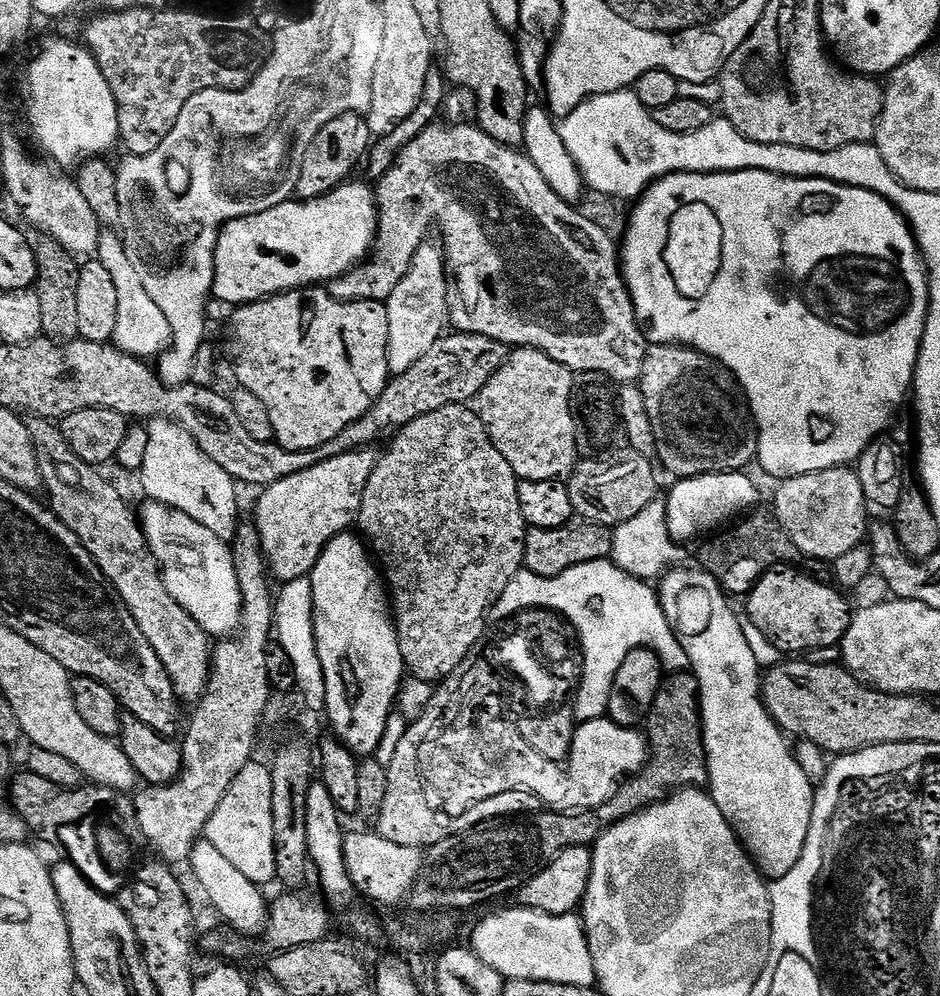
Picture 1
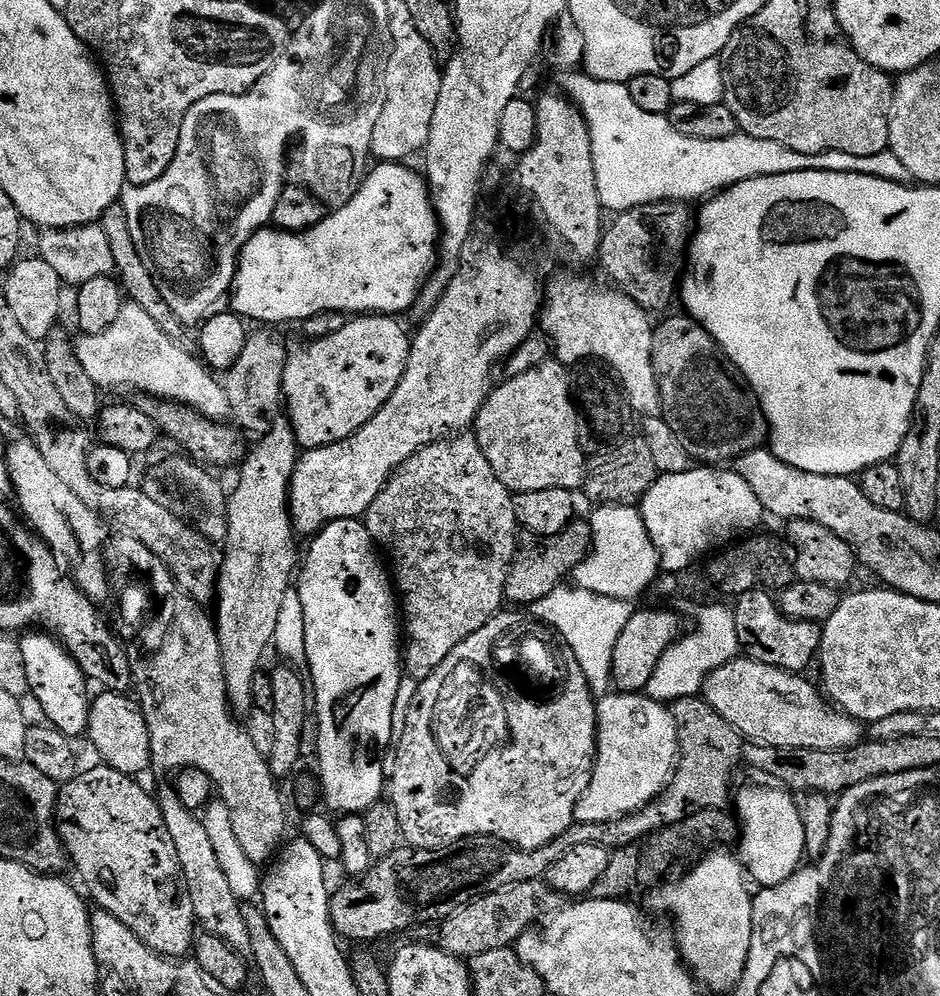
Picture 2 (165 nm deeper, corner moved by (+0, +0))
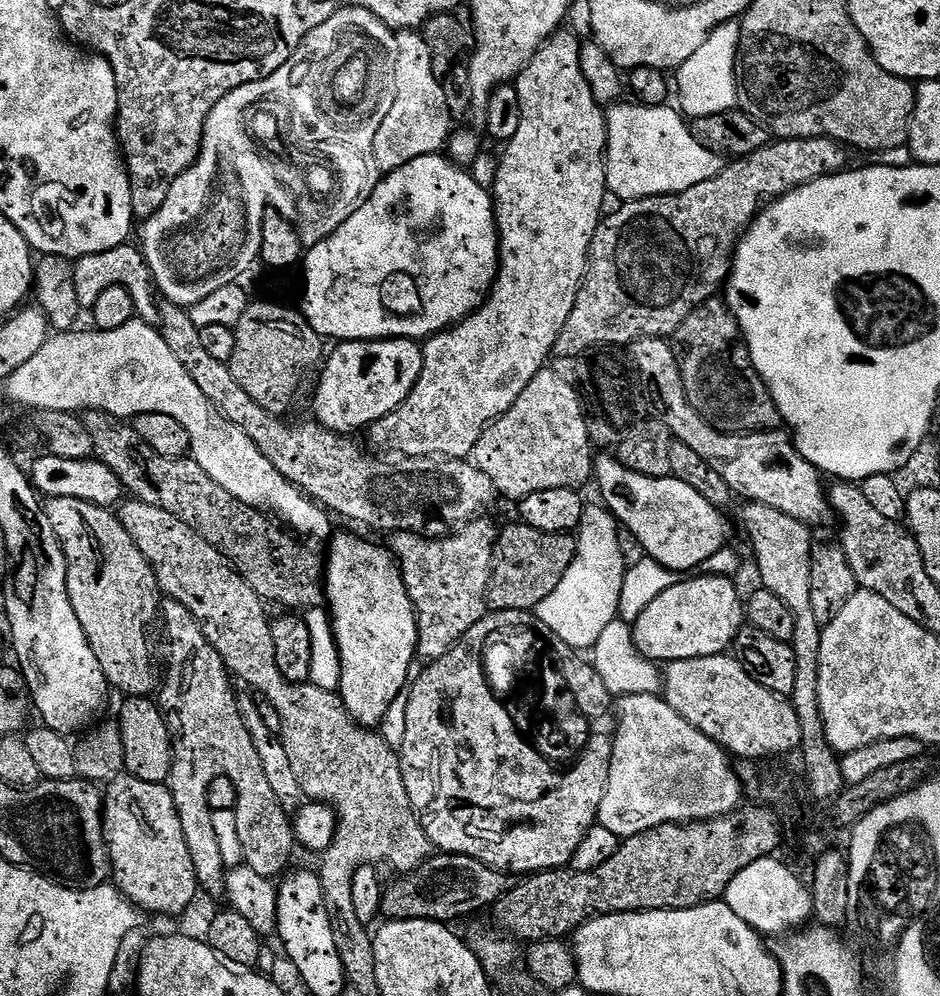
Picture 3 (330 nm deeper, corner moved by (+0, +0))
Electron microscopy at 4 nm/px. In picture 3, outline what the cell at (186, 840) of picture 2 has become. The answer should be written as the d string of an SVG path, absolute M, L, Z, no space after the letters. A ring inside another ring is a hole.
M177 600L163 601L162 620L163 616L168 640L172 643L168 677L165 680L163 677L158 692L160 710L172 735L172 765L166 787L174 798L186 846L190 846L190 862L194 862L199 891L223 897L226 869L222 862L222 850L218 850L218 838L214 838L213 811L208 805L208 789L214 778L230 778L230 782L234 782L234 790L238 790L234 811L247 868L269 878L279 877L285 871L283 868L291 862L292 851L297 851L296 835L292 833L290 814L280 805L278 798L274 798L274 790L262 771L258 750L254 750L250 730L246 730L246 722L242 722L242 714L238 710L238 694L232 690L233 677L218 650L210 646L194 614L190 614L190 610Z

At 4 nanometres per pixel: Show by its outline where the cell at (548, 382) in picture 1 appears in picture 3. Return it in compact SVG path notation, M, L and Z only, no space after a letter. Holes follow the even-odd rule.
M551 370L534 374L534 378L530 378L530 386L518 394L518 402L489 424L478 438L474 463L482 474L486 474L486 478L490 478L497 493L513 502L522 501L530 494L538 494L538 490L583 489L583 484L587 480L589 483L594 476L594 445L588 434L584 405L580 402L577 385Z

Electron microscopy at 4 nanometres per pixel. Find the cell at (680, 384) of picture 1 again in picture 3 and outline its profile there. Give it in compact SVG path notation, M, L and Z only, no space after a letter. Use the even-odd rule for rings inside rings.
M713 298L702 302L678 326L670 343L678 370L682 374L682 386L690 406L710 422L719 432L774 432L781 427L780 411L758 374L750 358L748 343L740 332L734 314L723 299Z

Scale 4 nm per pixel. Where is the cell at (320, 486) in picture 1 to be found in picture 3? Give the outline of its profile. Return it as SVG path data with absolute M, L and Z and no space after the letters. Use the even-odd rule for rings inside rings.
M557 30L550 39L530 58L530 62L520 71L519 76L514 81L514 86L518 90L518 102L522 106L522 122L518 126L518 134L510 138L503 145L504 157L500 160L500 165L496 168L496 185L491 185L490 191L494 197L494 207L496 210L496 232L500 236L500 269L496 271L496 281L492 284L492 291L489 292L484 303L476 311L469 314L465 320L458 324L453 324L450 328L445 328L443 332L436 333L435 336L427 337L423 341L424 365L422 374L410 390L406 402L398 406L390 414L383 416L377 424L373 424L367 429L366 436L372 439L371 447L385 448L388 454L399 454L405 456L459 456L468 458L476 451L478 438L484 433L485 428L492 424L514 402L518 402L518 394L530 386L530 378L534 374L545 371L548 355L553 355L558 334L562 334L562 326L566 326L566 318L574 310L574 302L578 298L580 283L588 272L588 255L594 234L598 230L602 217L605 215L604 196L608 192L608 169L606 167L606 153L608 151L608 122L605 109L594 98L590 90L590 82L586 82L586 74L582 74L582 62L580 61L581 37L576 37L572 32Z

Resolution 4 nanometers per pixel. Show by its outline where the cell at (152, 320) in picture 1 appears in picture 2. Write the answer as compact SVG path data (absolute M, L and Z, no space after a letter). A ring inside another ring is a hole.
M125 302L118 318L108 329L102 330L102 334L81 335L75 341L75 346L78 360L82 362L86 374L90 374L92 381L101 390L125 388L128 392L144 392L140 394L158 400L171 400L173 404L200 413L207 420L224 422L231 417L230 398L226 398L223 383L193 353L192 357L183 348L183 343L171 340L162 330L162 326L158 326L158 322L154 322L154 318L150 318L150 314L142 310L142 306Z

